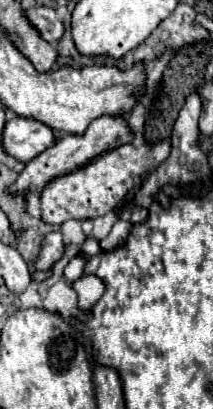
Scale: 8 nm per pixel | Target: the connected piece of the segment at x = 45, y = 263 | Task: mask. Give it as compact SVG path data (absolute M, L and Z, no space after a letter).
M57 230L57 232L51 232L43 244L41 244L41 254L39 254L39 260L35 262L35 268L37 270L49 270L65 252L65 246L63 246L63 234Z

